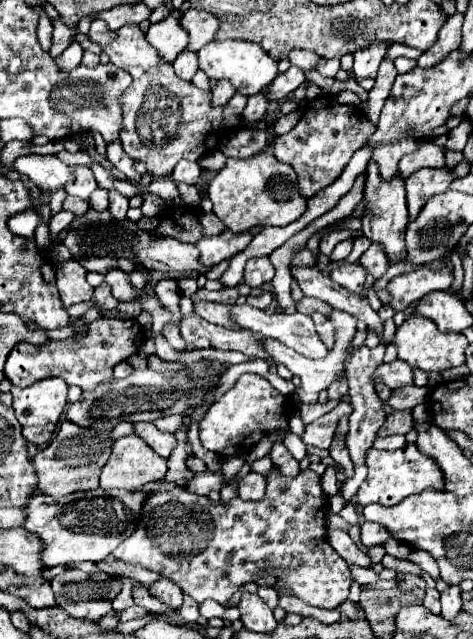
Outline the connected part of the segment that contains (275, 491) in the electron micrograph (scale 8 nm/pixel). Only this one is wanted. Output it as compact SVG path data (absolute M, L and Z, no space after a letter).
M276 465L264 477L268 487L262 501L232 499L230 503L212 503L166 481L146 483L140 523L112 555L166 575L196 603L214 599L226 605L238 587L254 581L274 589L292 589L306 605L336 609L348 599L352 577L348 563L326 539L328 495L322 491L320 503L320 477L310 469L296 477L282 477Z

